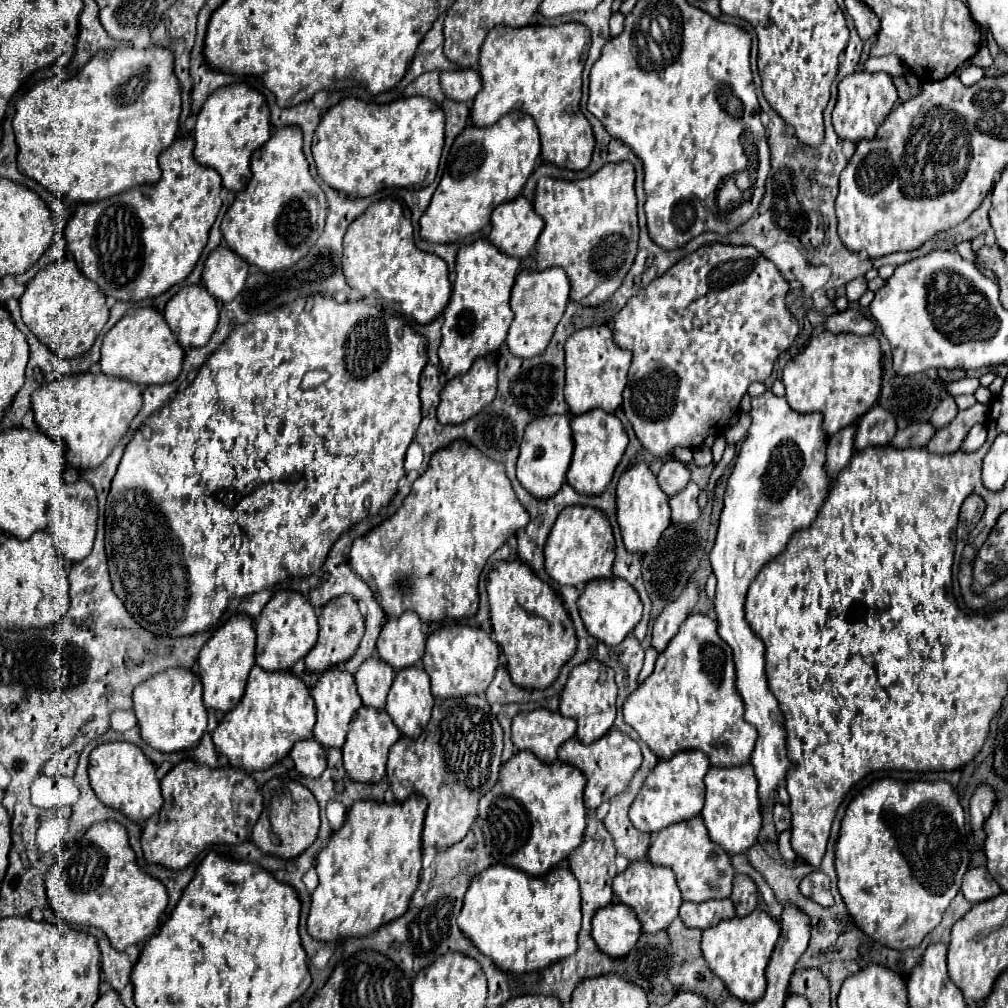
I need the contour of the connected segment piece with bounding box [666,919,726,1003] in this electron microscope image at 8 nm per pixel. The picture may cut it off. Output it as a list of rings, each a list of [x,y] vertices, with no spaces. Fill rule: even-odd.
[[[674,919],[668,929],[668,939],[670,939],[670,947],[672,947],[672,969],[668,969],[668,979],[670,983],[678,989],[678,991],[692,991],[692,993],[698,993],[702,995],[708,1003],[716,1003],[718,997],[722,995],[722,991],[726,989],[724,983],[720,981],[720,977],[716,977],[704,957],[702,957],[702,951],[700,951],[700,939],[702,939],[702,931],[700,929],[690,929],[686,927],[680,919]]]

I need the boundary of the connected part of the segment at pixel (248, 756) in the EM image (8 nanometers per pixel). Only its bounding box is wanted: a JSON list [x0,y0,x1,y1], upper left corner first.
[212,665,314,771]

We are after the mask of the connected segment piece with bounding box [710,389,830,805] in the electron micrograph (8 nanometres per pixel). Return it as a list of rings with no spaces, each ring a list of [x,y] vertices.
[[[766,389],[762,395],[752,399],[752,425],[748,429],[746,439],[740,445],[736,465],[732,469],[732,475],[728,477],[726,495],[724,495],[724,509],[720,515],[720,527],[718,537],[710,553],[710,563],[714,569],[714,575],[718,579],[716,589],[716,617],[718,617],[718,633],[720,637],[732,647],[734,661],[736,661],[736,675],[738,675],[738,689],[746,703],[746,721],[752,723],[758,729],[758,741],[756,749],[752,753],[752,765],[758,779],[760,789],[760,801],[762,805],[776,795],[778,787],[784,781],[786,769],[788,769],[788,755],[786,755],[786,729],[784,729],[784,717],[778,707],[776,697],[768,689],[768,679],[764,673],[764,643],[756,639],[752,629],[748,627],[744,619],[744,599],[750,581],[758,575],[758,571],[776,555],[784,551],[784,545],[792,537],[792,533],[806,529],[814,519],[824,503],[824,497],[828,495],[828,473],[824,473],[824,449],[826,449],[826,435],[822,431],[822,417],[820,413],[800,415],[796,413],[786,397],[776,397],[770,389]]]

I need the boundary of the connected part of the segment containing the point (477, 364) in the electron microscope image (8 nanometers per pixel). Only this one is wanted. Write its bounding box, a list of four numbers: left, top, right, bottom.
[438,357,496,423]

